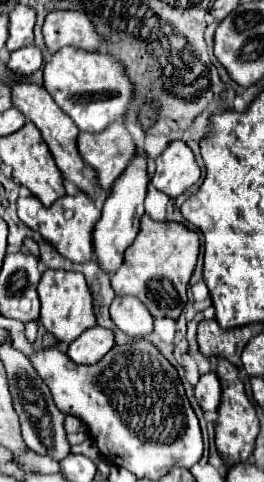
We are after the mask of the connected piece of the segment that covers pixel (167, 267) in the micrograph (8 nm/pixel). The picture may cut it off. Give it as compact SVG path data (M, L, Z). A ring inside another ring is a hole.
M144 214L142 222L140 222L140 234L132 242L132 246L126 250L122 266L110 276L112 288L120 296L136 296L150 310L150 314L154 318L168 316L168 318L176 320L180 316L184 304L188 302L186 290L188 290L188 282L194 272L198 254L200 254L200 238L194 230L190 230L178 222L154 222L148 214Z

